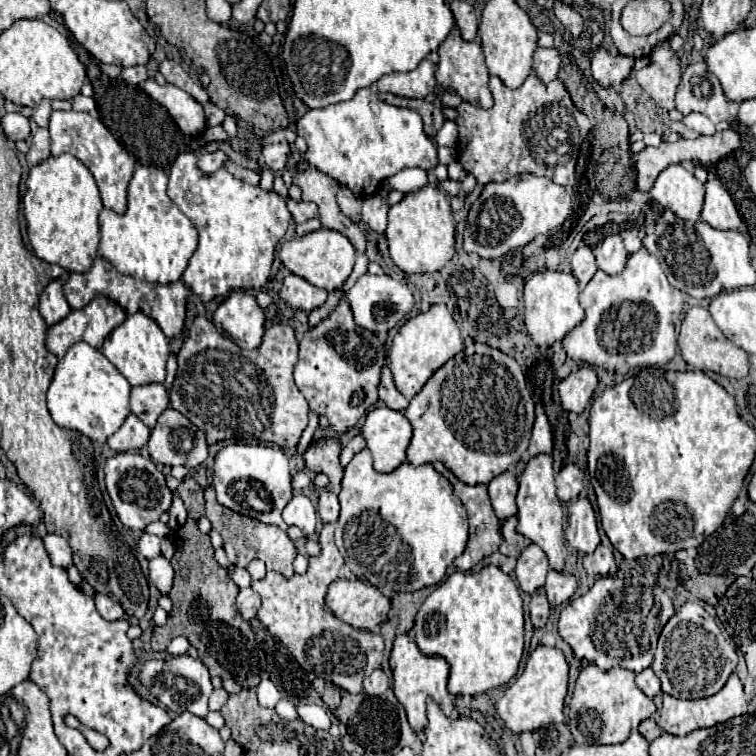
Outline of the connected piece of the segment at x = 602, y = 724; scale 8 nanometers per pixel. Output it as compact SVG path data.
M587 665L581 669L575 689L573 689L573 697L569 701L569 731L575 739L575 743L579 745L611 745L611 743L623 743L631 729L637 727L643 719L649 719L655 713L655 703L651 697L647 697L637 685L635 685L635 673L621 669L621 667L611 667L609 671L601 671L597 665Z

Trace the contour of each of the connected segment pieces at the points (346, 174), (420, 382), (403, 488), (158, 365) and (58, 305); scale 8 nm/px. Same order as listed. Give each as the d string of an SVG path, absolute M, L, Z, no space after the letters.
M363 87L353 99L323 109L309 109L297 121L297 135L307 141L305 159L321 173L349 187L359 197L375 195L379 185L407 167L437 167L437 147L423 131L421 115L413 109L383 103L375 89Z
M445 303L431 305L427 311L421 311L419 315L411 317L409 321L405 321L405 325L397 329L389 351L389 367L397 389L407 399L413 399L427 383L427 379L461 349L463 349L463 339L459 327L455 325L455 319L451 317Z
M363 449L355 453L355 457L345 467L339 503L341 515L335 529L335 543L347 567L357 577L367 579L371 585L381 589L381 593L387 597L399 591L417 591L441 583L447 567L465 551L469 531L463 503L455 497L453 485L429 463L415 467L405 461L391 473L377 473L371 465L369 449Z
M141 311L129 315L119 327L115 327L113 333L105 339L101 351L123 373L123 377L133 387L165 381L165 365L167 365L167 357L171 353L169 339L161 331L161 327L157 327L157 323Z
M59 279L51 281L39 299L41 317L51 327L51 325L59 323L61 319L65 319L69 315L69 311L71 311L71 307L63 295L63 283Z

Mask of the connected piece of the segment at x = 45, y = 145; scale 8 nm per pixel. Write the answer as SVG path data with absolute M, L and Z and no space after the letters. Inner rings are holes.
M37 129L37 133L31 139L29 153L27 153L27 165L33 167L47 157L49 157L49 131L47 129Z

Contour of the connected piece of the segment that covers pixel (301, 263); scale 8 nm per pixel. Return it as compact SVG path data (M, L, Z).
M319 229L319 231L313 231L303 237L295 237L295 239L287 241L281 247L279 257L285 265L285 269L303 277L311 285L323 287L327 291L341 287L347 281L347 277L351 275L353 265L355 265L355 249L349 243L349 239L343 233L329 231L329 229Z

